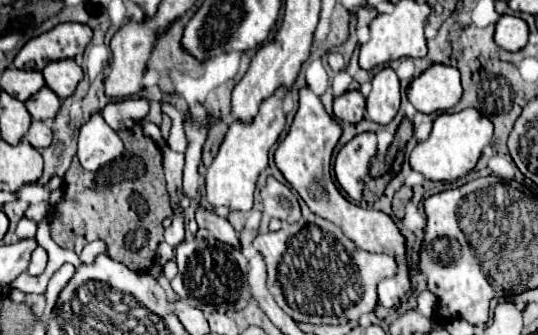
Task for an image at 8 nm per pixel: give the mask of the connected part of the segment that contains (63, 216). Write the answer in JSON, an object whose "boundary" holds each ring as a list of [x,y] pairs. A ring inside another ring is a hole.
{"boundary":[[[120,129],[118,135],[124,141],[124,153],[96,173],[82,169],[76,157],[72,159],[70,169],[64,173],[66,201],[54,207],[48,217],[48,227],[50,237],[62,249],[80,253],[86,243],[100,239],[106,243],[110,259],[144,273],[156,259],[156,247],[164,233],[162,221],[172,215],[162,171],[162,151],[142,131],[128,135],[128,129]],[[130,147],[136,147],[136,151],[128,151]],[[138,231],[146,231],[146,237],[140,237]]]}

